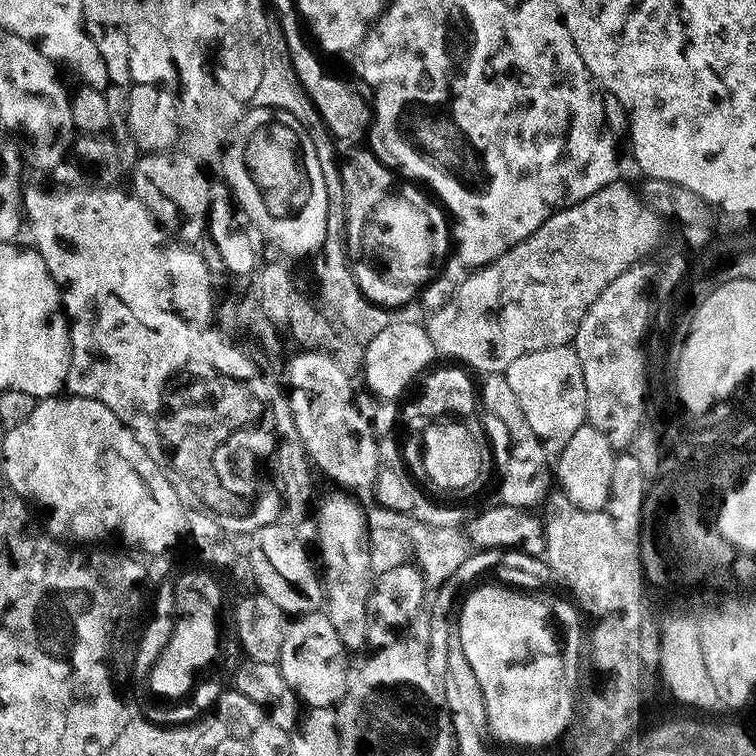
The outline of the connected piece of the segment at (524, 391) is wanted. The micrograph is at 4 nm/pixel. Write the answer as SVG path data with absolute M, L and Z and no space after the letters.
M563 344L522 354L522 358L510 362L506 375L510 390L518 398L518 406L522 406L522 414L526 414L526 422L530 422L530 430L545 445L563 446L570 434L586 423L586 378L575 347Z

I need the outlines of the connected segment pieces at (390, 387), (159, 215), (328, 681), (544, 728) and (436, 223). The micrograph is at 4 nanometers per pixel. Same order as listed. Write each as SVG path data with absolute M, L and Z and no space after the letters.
M400 318L393 319L392 324L386 326L386 330L374 334L374 338L367 341L363 348L364 380L368 383L369 390L374 395L381 396L384 402L398 399L411 386L412 379L416 375L419 377L433 363L431 360L438 356L427 327L423 323L415 324L412 320Z
M181 150L150 152L139 157L130 175L134 194L150 210L152 219L161 226L180 224L180 236L185 245L199 245L208 223L208 207L212 197L212 184L203 172L201 161L188 157Z
M320 610L306 616L295 617L286 630L286 642L282 642L279 666L282 678L290 682L297 696L308 708L331 708L339 704L348 688L350 667L349 653L338 638L338 630L330 626L330 618Z
M500 582L473 587L464 605L460 608L460 629L458 635L462 650L470 667L474 669L485 698L487 727L500 740L508 744L521 744L524 748L538 748L542 744L552 744L563 737L573 720L574 696L568 693L564 681L566 669L560 657L561 643L554 631L554 621L547 603L535 600L535 595Z
M349 147L348 156L339 157L346 198L348 262L364 297L396 310L399 304L415 301L424 287L441 275L440 267L450 256L450 220L427 191L401 178L370 149L360 147Z

